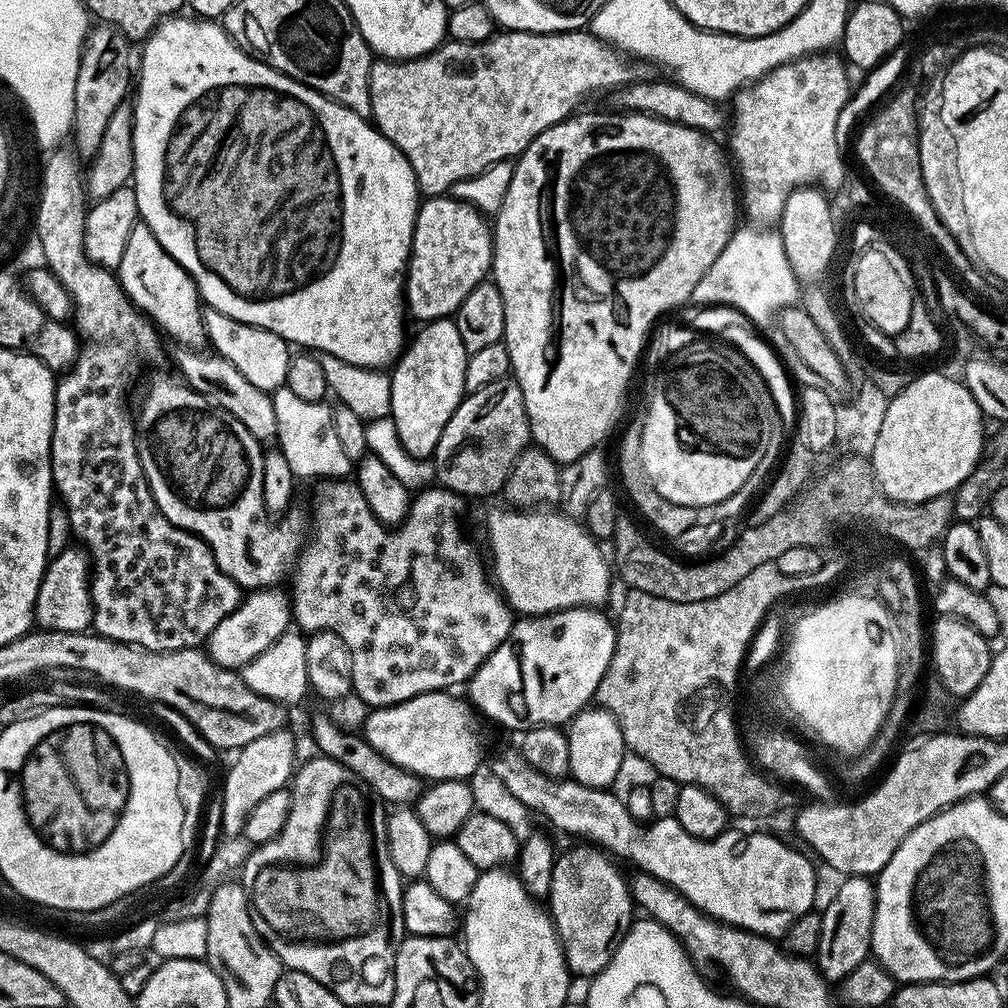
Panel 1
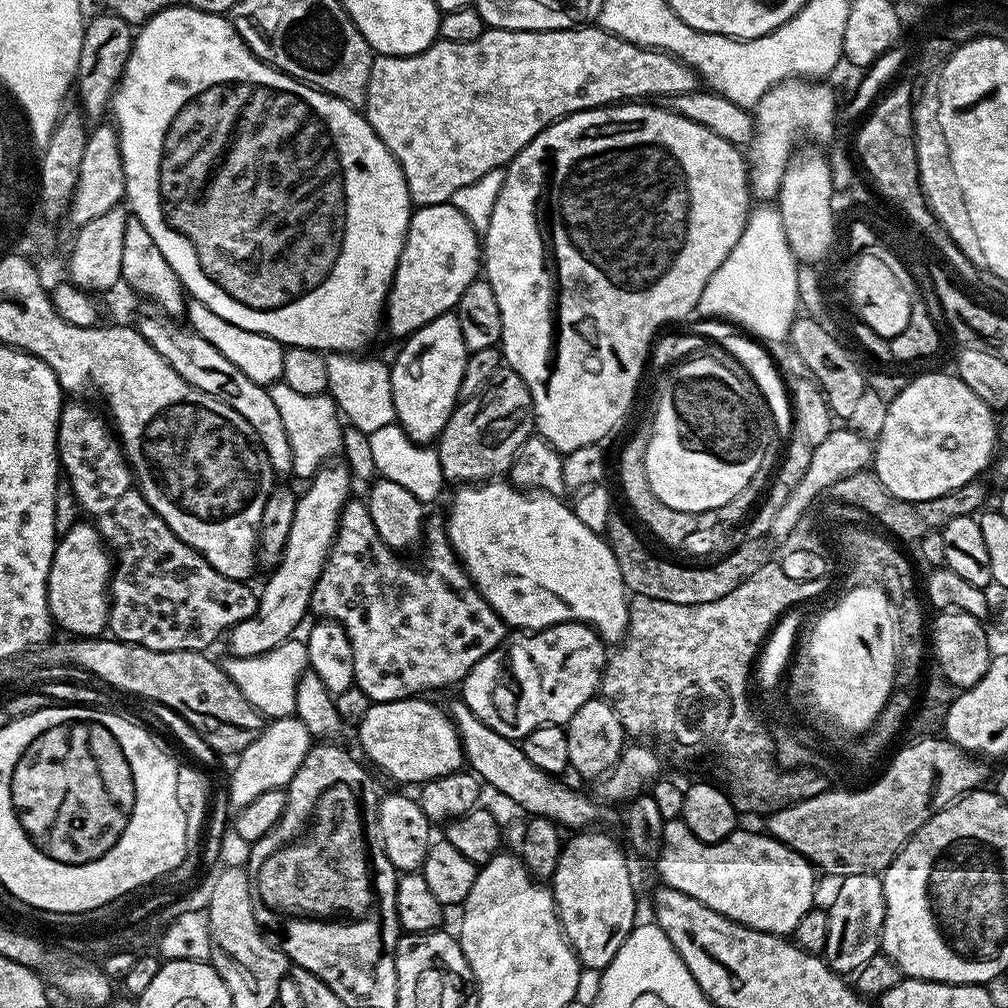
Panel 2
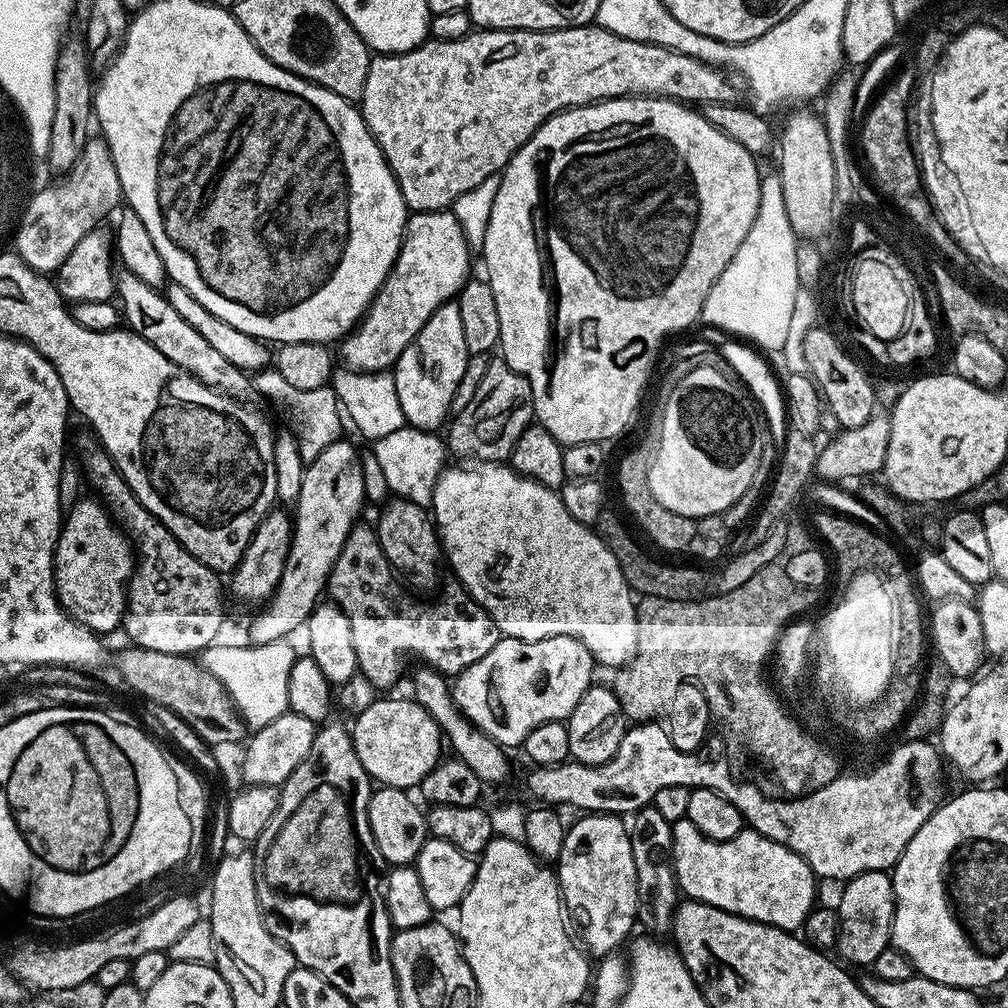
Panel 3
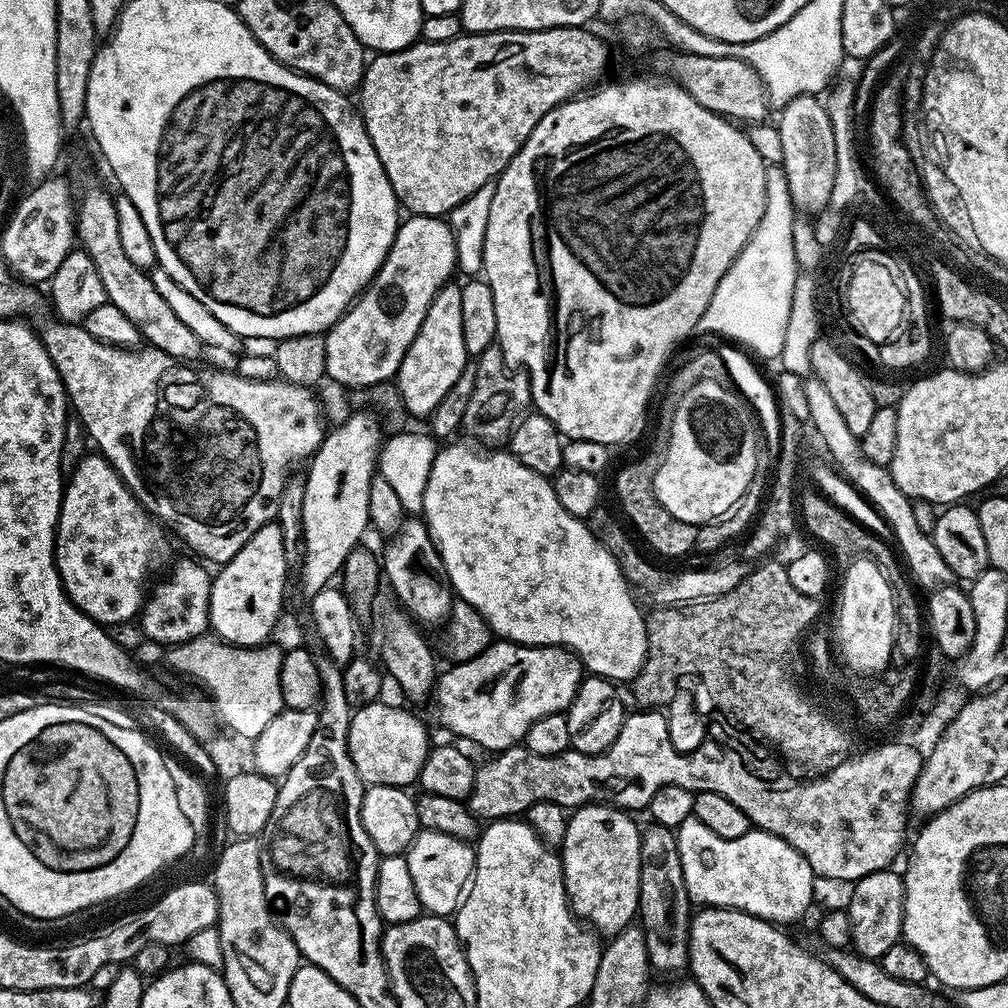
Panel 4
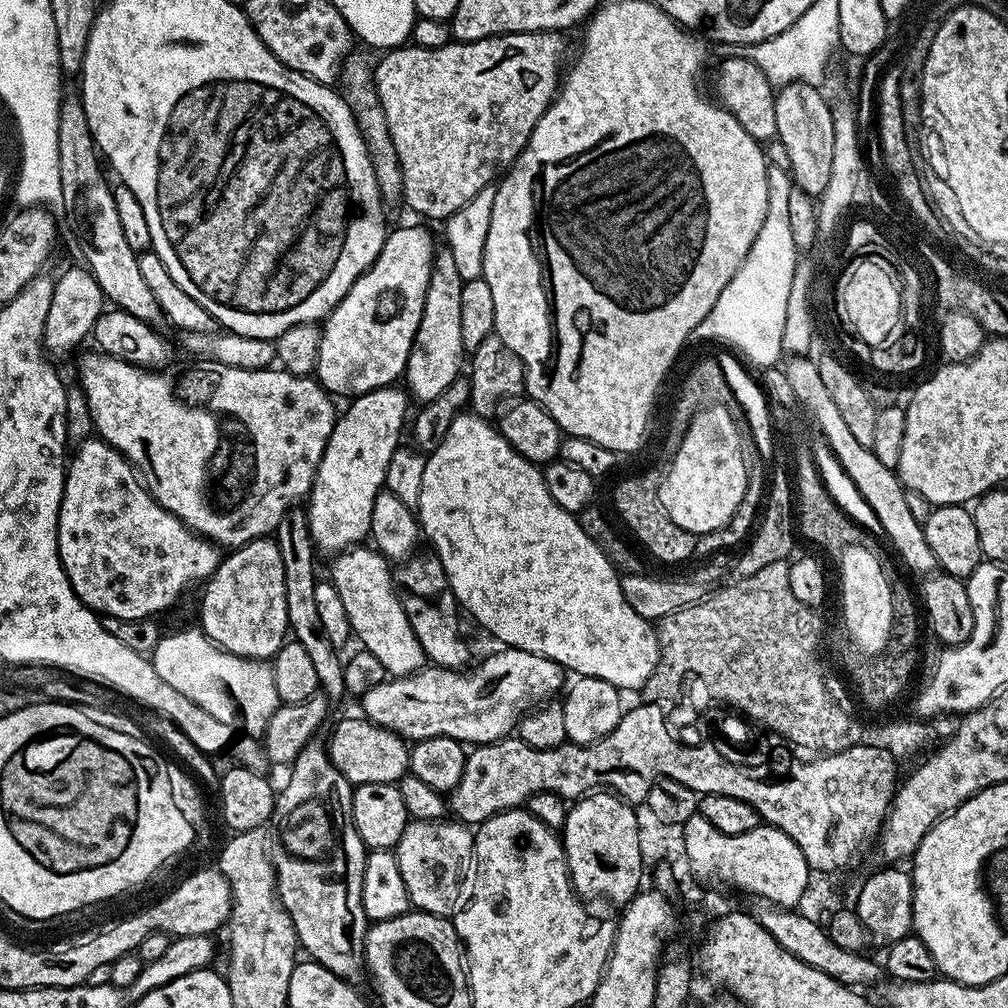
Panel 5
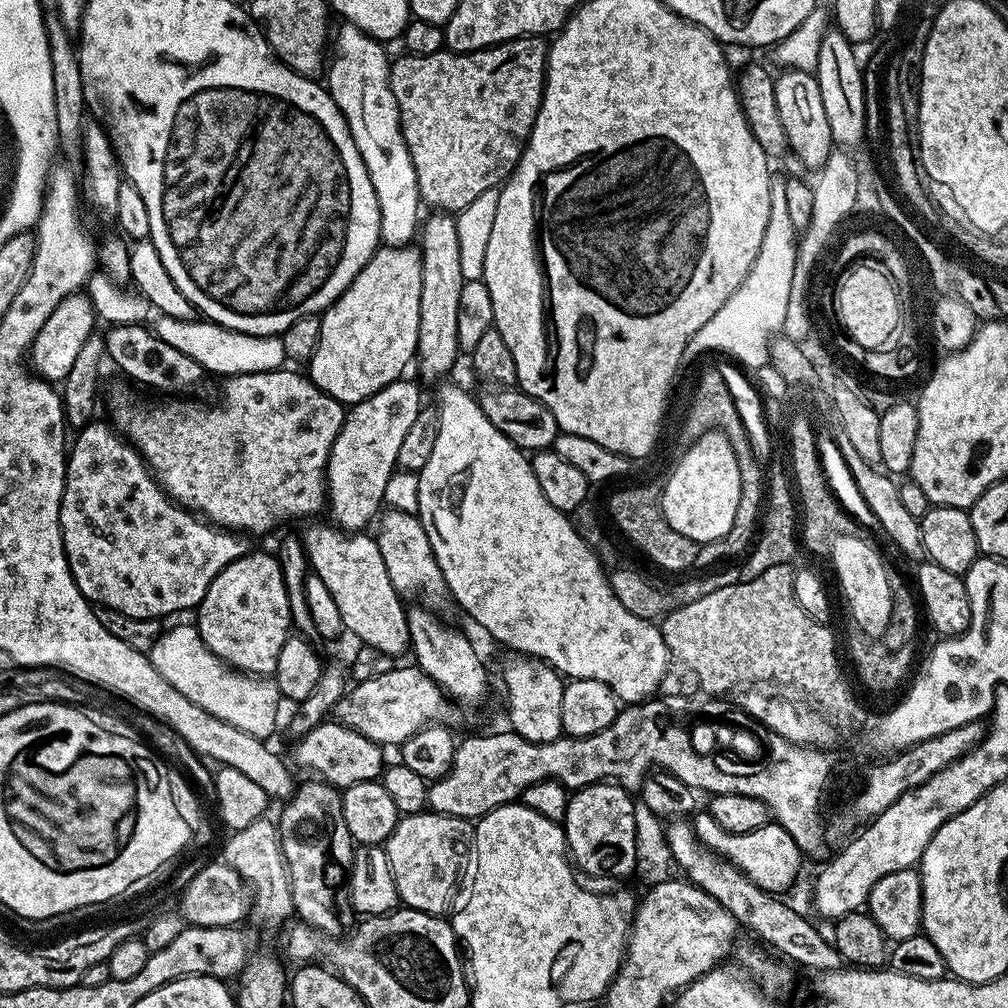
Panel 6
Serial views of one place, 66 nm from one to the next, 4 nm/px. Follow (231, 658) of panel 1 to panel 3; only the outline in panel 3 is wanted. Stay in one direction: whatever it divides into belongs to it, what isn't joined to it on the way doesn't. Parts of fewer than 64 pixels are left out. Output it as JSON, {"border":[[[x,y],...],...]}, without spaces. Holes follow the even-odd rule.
{"border":[[[347,438],[335,440],[318,458],[307,461],[302,490],[292,516],[292,541],[276,591],[268,597],[248,628],[247,643],[265,644],[291,637],[295,628],[303,629],[308,615],[317,606],[325,591],[338,554],[342,554],[346,538],[357,523],[360,507],[365,507],[362,486],[361,453]]]}

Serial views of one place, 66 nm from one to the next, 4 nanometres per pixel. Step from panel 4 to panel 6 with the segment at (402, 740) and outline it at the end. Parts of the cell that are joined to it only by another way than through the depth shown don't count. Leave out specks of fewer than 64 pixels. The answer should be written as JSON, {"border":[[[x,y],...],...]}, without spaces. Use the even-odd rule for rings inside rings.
{"border":[[[339,722],[332,724],[313,723],[307,732],[299,737],[296,744],[297,769],[309,768],[309,773],[315,774],[326,784],[333,784],[341,790],[349,788],[352,784],[375,780],[384,772],[385,749],[370,738],[363,736],[352,728],[347,728]]]}

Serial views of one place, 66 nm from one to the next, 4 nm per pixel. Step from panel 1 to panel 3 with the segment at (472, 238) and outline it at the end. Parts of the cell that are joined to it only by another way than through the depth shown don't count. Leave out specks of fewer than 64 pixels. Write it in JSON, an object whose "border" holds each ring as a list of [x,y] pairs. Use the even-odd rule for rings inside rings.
{"border":[[[451,210],[443,212],[414,212],[404,226],[404,240],[400,244],[400,253],[388,270],[388,276],[376,292],[359,324],[339,341],[343,367],[356,372],[382,372],[391,369],[396,360],[410,346],[410,342],[426,326],[430,314],[443,304],[449,303],[459,293],[464,281],[469,279],[468,255],[470,249],[462,234],[462,226]]]}

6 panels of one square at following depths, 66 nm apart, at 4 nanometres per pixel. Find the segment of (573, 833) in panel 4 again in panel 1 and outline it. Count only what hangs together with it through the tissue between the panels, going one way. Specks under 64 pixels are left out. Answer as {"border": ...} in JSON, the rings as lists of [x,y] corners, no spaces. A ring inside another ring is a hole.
{"border":[[[580,847],[584,848],[572,848],[569,852],[561,851],[557,855],[554,882],[550,882],[546,904],[550,909],[552,923],[556,926],[556,936],[560,939],[569,973],[576,975],[577,972],[580,976],[591,978],[598,975],[608,965],[610,958],[614,958],[622,938],[634,923],[634,915],[632,916],[634,905],[629,881],[616,869],[617,861],[599,847]]]}

